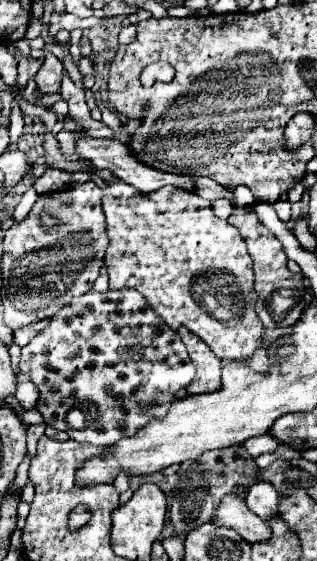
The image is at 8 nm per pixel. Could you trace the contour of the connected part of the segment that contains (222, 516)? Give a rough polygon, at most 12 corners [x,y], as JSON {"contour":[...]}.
{"contour":[[225,496],[215,526],[249,544],[269,540],[265,520],[239,496]]}

